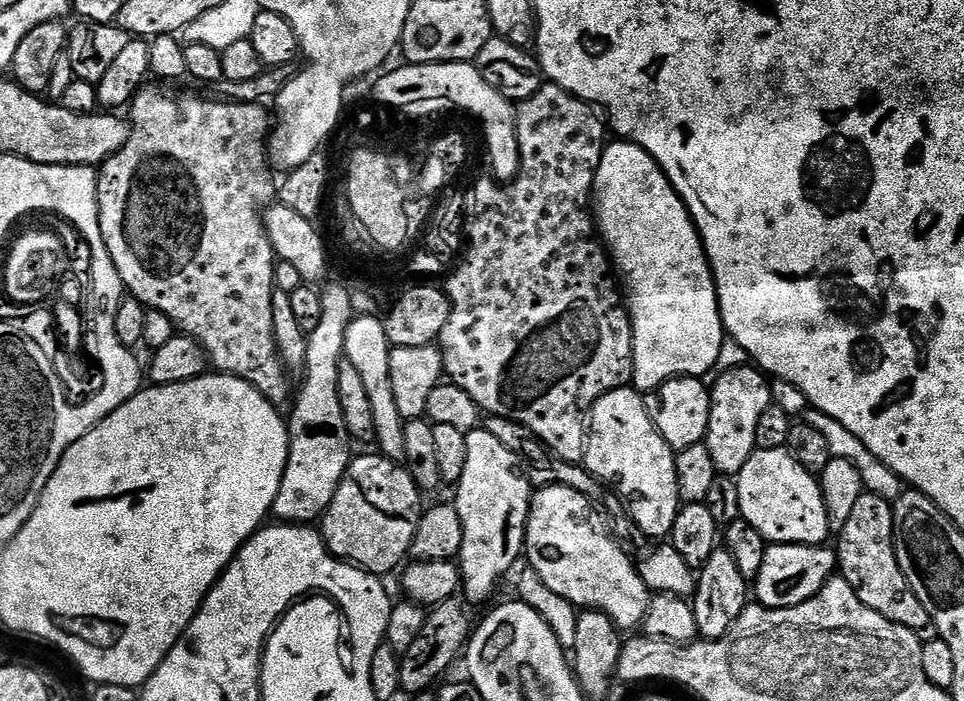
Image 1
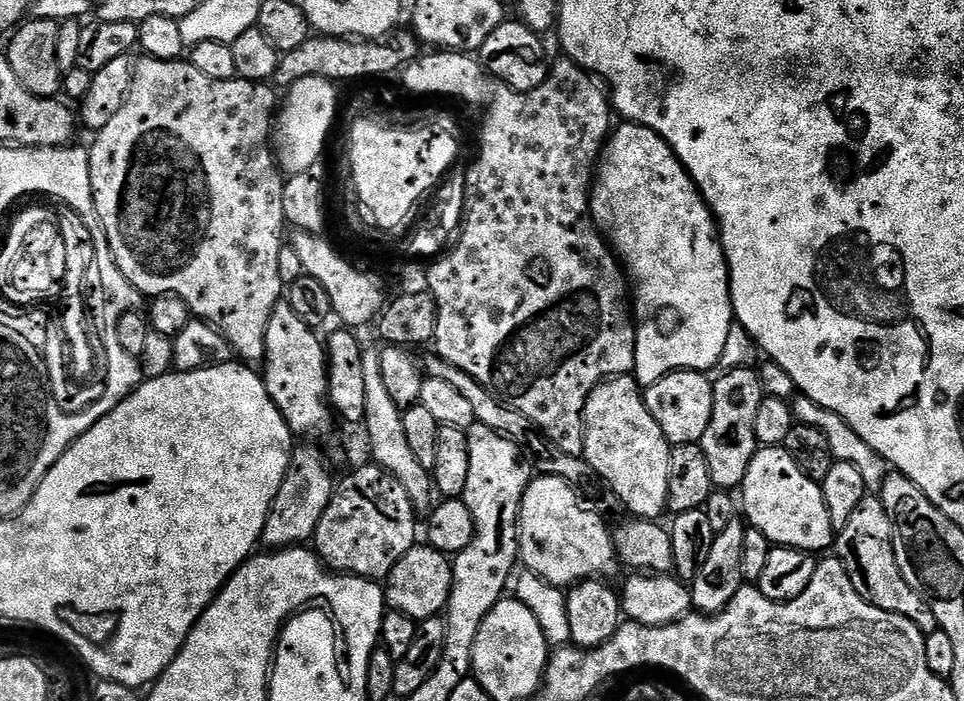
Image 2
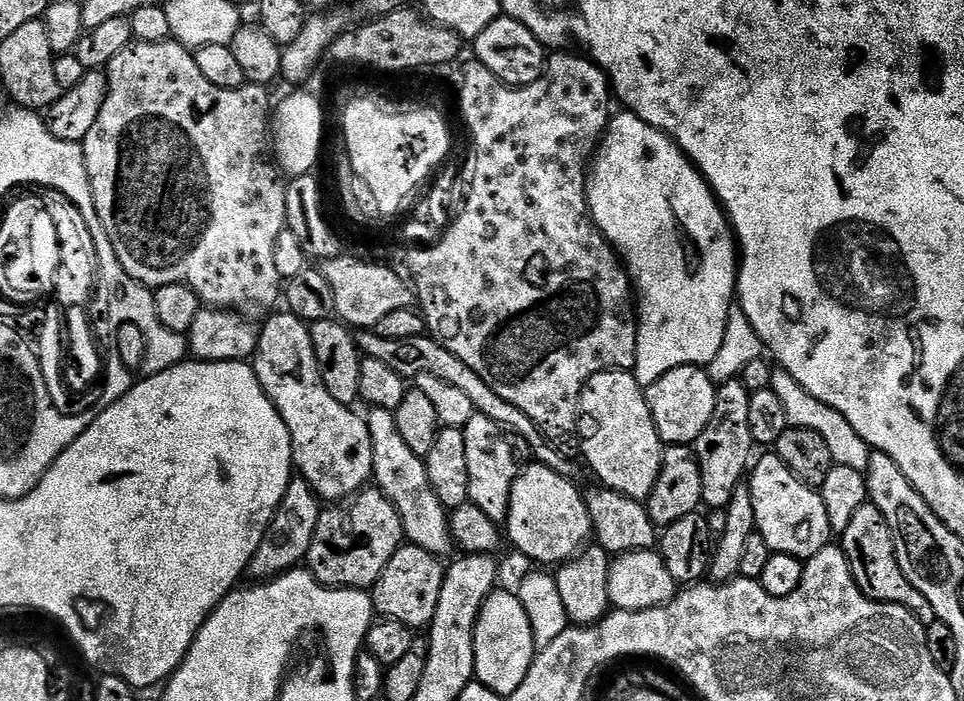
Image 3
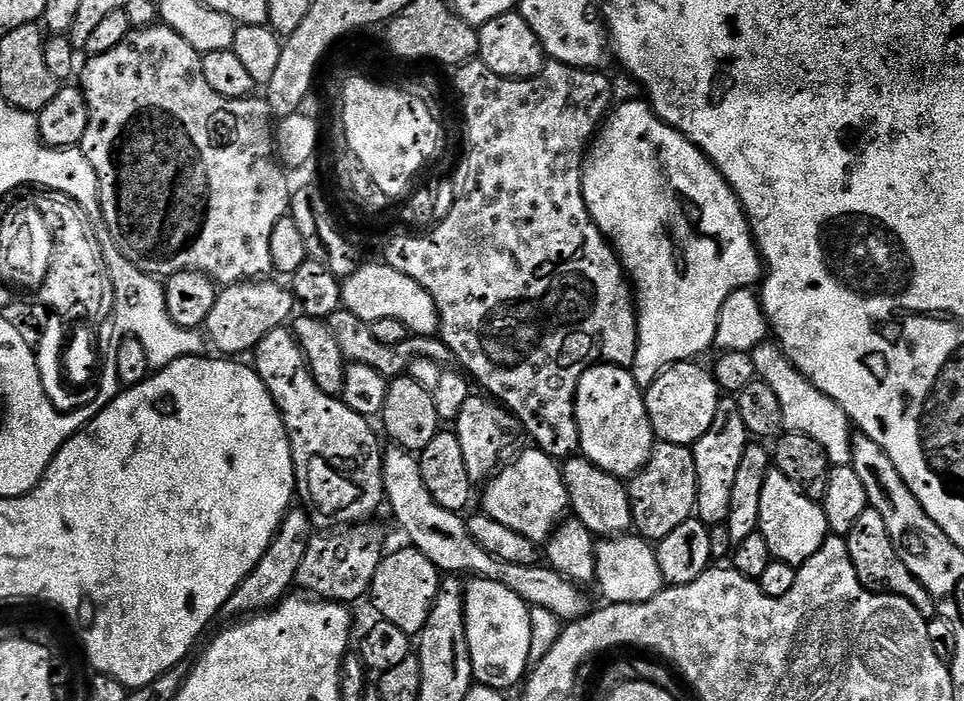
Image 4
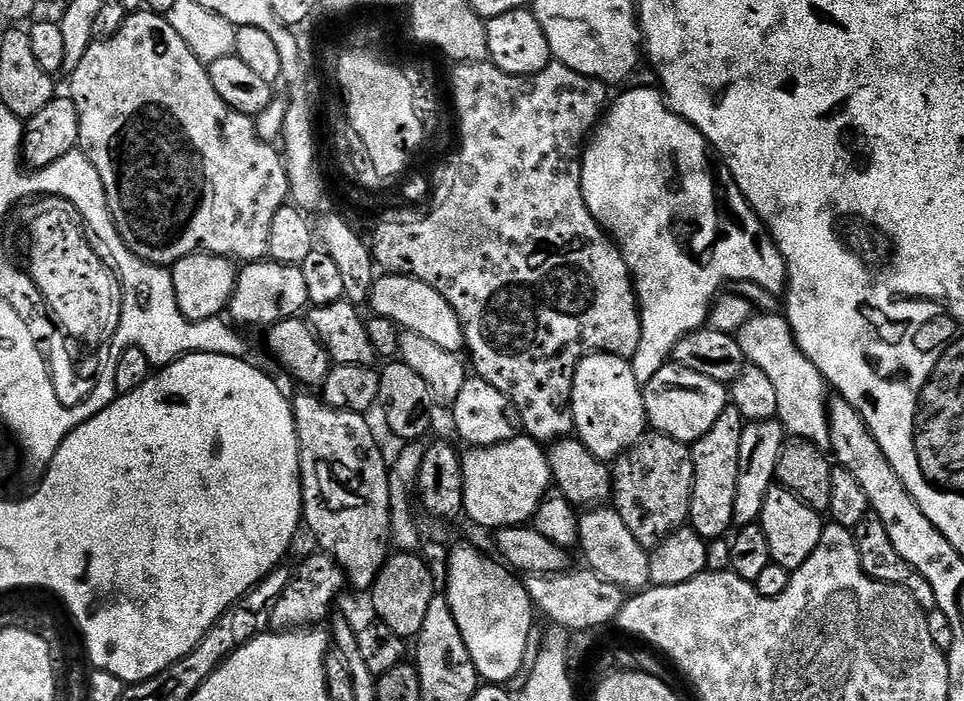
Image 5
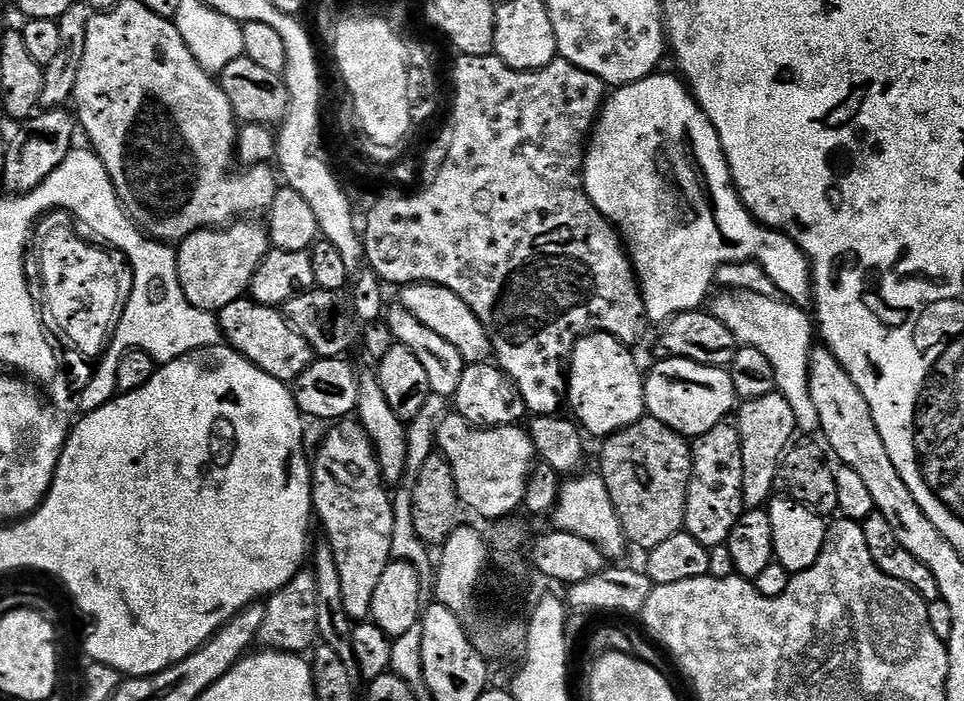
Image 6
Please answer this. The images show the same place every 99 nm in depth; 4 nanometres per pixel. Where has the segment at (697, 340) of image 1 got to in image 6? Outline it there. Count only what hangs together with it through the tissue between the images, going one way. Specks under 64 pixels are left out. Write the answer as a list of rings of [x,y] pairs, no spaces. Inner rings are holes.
[[[653,74],[642,78],[633,84],[622,84],[615,89],[616,92],[607,97],[604,107],[600,109],[600,115],[590,133],[590,139],[586,144],[584,158],[584,189],[592,199],[592,204],[611,223],[612,227],[620,233],[626,251],[636,270],[636,279],[640,282],[640,294],[644,297],[644,309],[649,321],[653,325],[663,326],[669,320],[673,320],[683,312],[695,312],[701,307],[704,299],[709,299],[708,291],[712,288],[712,279],[719,274],[720,268],[727,264],[744,264],[747,260],[753,260],[762,271],[768,275],[768,280],[777,288],[775,291],[781,297],[787,299],[789,304],[805,310],[811,309],[814,304],[812,294],[812,266],[808,262],[808,256],[793,242],[785,232],[778,232],[774,228],[765,228],[747,206],[741,202],[740,193],[736,190],[736,184],[732,180],[732,172],[728,169],[728,159],[722,150],[722,142],[710,122],[710,118],[700,108],[700,103],[695,100],[687,84],[679,75],[660,76]]]

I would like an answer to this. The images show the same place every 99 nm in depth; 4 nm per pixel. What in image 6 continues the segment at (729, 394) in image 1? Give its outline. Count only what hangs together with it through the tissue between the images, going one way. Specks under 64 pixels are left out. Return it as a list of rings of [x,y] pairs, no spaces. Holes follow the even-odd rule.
[[[725,422],[706,430],[706,434],[695,437],[691,445],[692,477],[686,498],[684,531],[709,550],[719,544],[727,544],[730,530],[746,510],[742,494],[742,442],[740,430],[735,423]]]

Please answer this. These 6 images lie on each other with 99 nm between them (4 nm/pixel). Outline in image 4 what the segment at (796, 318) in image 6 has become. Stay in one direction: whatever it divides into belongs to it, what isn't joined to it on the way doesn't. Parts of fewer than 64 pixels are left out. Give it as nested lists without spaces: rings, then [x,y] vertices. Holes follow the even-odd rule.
[[[775,342],[762,343],[751,354],[757,377],[766,381],[770,390],[774,390],[774,395],[782,406],[784,428],[789,432],[806,434],[810,438],[814,438],[814,442],[818,442],[818,446],[822,446],[822,450],[826,450],[829,465],[851,465],[854,425],[842,410],[842,406],[838,406],[838,402],[834,402],[834,398],[822,394],[822,390],[818,390],[816,384],[811,384],[792,365],[788,360],[788,355],[782,351],[779,344]]]

